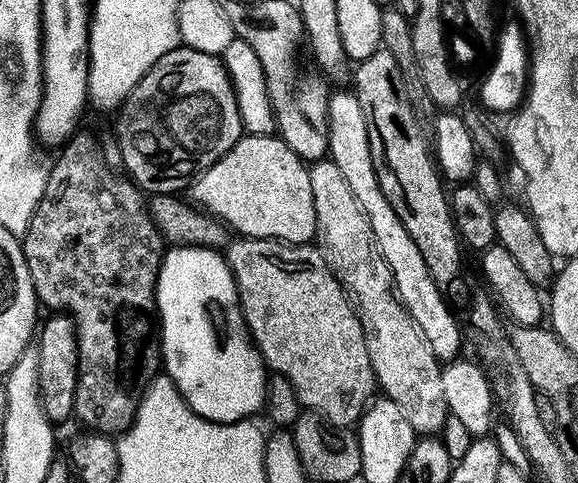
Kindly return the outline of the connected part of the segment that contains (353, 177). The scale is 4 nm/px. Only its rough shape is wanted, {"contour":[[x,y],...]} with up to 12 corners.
{"contour":[[350,90],[331,95],[330,158],[369,217],[403,305],[440,361],[459,329],[377,181]]}

